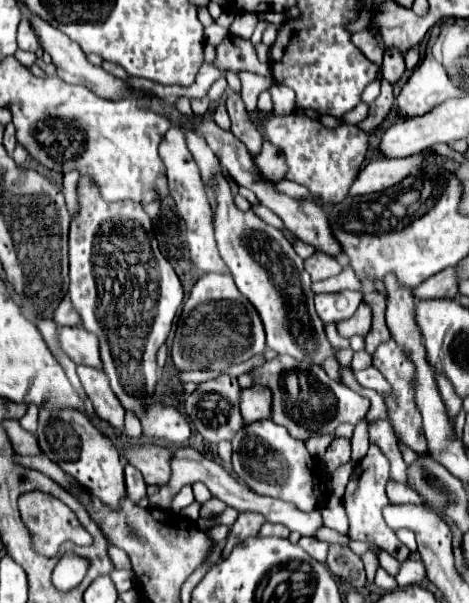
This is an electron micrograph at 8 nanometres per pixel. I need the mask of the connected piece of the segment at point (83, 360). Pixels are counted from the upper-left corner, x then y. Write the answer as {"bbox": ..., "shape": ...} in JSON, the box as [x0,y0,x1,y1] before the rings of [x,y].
{"bbox":[57,327,99,369],"shape":[[[59,327],[57,339],[73,363],[99,369],[99,341],[95,341],[95,337],[91,337],[83,327]]]}

